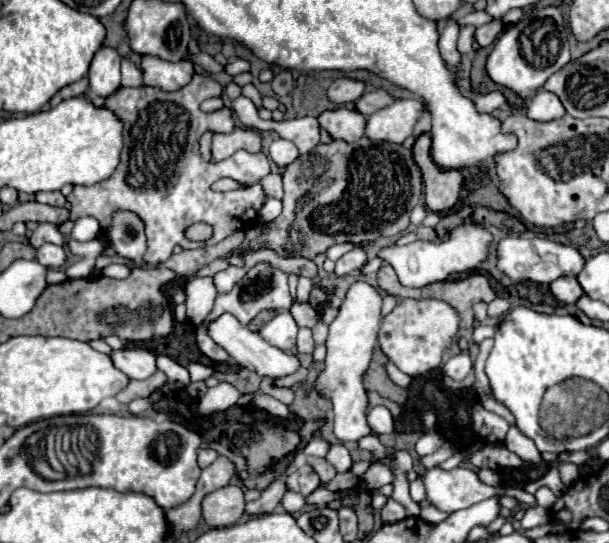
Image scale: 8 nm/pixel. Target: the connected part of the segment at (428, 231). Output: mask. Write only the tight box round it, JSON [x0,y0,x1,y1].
[398,226,436,244]

